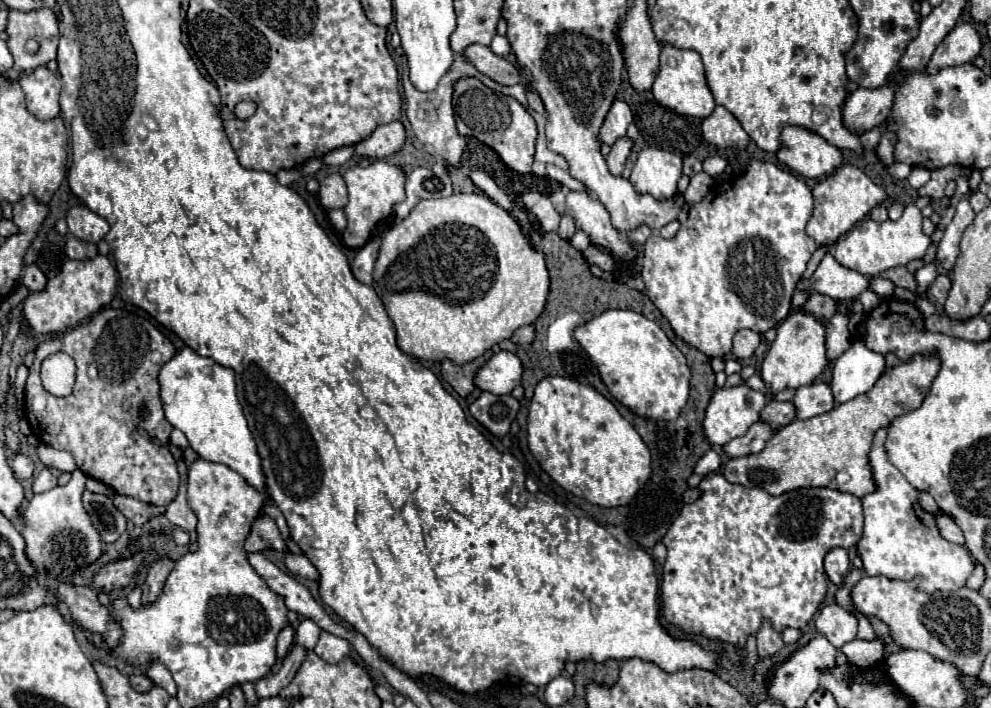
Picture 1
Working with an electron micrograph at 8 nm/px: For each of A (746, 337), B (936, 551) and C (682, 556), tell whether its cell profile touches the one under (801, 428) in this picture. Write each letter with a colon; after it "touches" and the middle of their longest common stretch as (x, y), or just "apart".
A: apart
B: touches (870, 465)
C: touches (787, 491)

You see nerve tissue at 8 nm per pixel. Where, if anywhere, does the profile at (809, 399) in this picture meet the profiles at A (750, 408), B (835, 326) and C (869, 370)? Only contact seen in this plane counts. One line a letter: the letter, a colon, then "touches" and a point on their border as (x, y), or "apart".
A: apart
B: apart
C: touches (831, 392)

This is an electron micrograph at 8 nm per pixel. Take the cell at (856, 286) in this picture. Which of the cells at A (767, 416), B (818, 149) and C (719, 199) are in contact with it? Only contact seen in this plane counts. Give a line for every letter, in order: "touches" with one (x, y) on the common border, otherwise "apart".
A: apart
B: apart
C: touches (796, 283)

